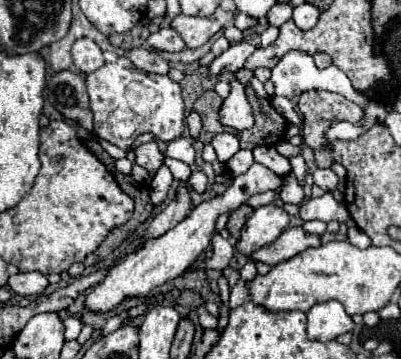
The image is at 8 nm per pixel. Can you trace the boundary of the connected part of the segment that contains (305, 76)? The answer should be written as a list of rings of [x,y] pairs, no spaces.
[[[291,50],[291,52],[287,52],[287,54],[277,62],[277,66],[271,70],[271,82],[275,84],[275,94],[277,94],[277,96],[287,96],[287,98],[291,98],[291,96],[295,96],[295,94],[299,96],[299,94],[303,94],[303,92],[307,92],[307,90],[315,90],[315,88],[319,88],[319,90],[327,90],[327,92],[343,94],[347,100],[355,102],[355,104],[361,106],[361,108],[365,108],[365,102],[369,102],[361,92],[353,90],[349,78],[347,78],[337,66],[331,64],[331,66],[325,68],[325,70],[317,70],[313,58],[311,58],[309,54],[299,52],[299,50]]]

